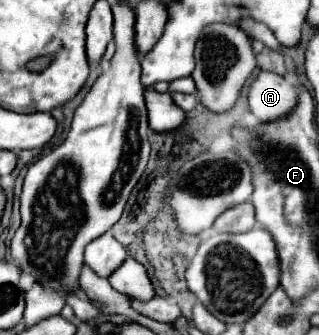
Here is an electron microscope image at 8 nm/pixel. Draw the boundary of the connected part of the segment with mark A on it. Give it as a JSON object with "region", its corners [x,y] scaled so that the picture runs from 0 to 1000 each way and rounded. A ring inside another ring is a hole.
{"region":[[[821,212],[777,278],[784,331],[821,367],[859,367],[903,349],[934,307],[934,266],[865,218]]]}

